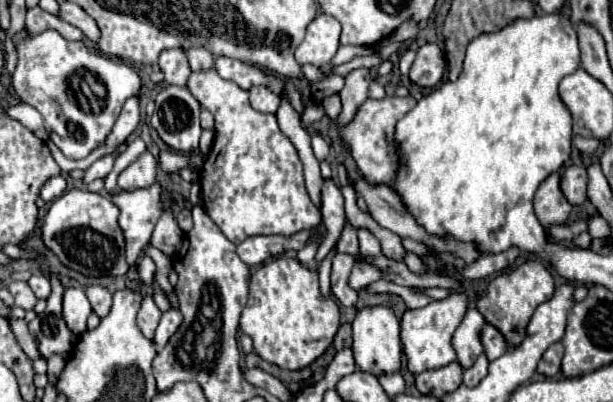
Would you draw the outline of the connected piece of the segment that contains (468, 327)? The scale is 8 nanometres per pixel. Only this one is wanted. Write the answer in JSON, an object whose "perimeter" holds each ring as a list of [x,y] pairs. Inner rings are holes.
{"perimeter":[[[471,306],[467,310],[461,326],[455,330],[453,346],[457,352],[457,360],[463,368],[473,366],[477,356],[483,354],[483,350],[481,350],[481,326],[483,324],[485,324],[485,316],[477,308]]]}

